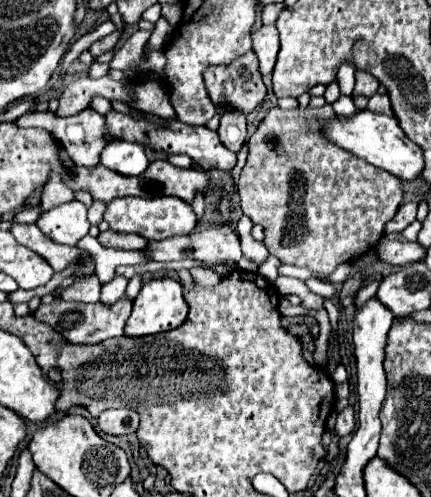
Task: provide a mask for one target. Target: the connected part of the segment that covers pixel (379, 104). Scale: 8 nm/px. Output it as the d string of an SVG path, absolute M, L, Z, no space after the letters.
M372 95L370 97L370 103L368 103L368 109L370 111L378 111L378 113L384 113L384 115L392 115L394 117L394 113L392 113L392 107L390 107L390 99L388 99L388 95Z

